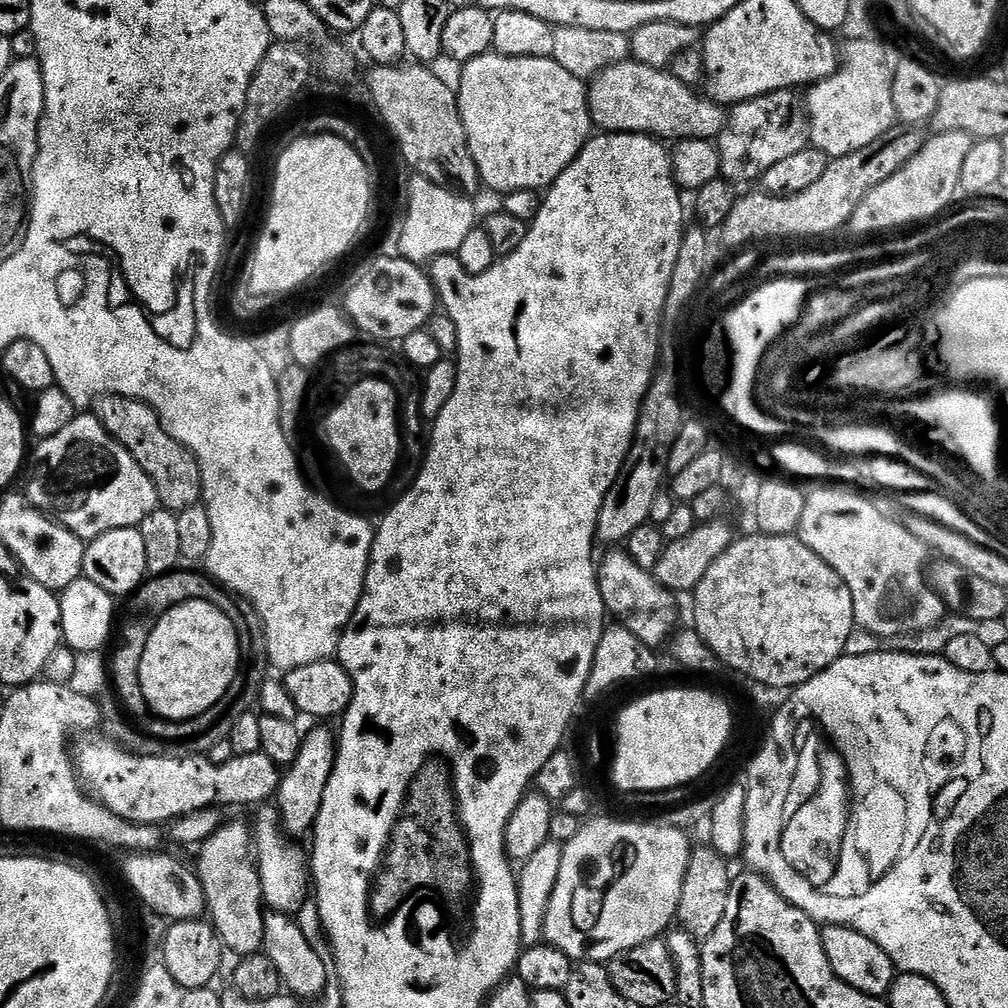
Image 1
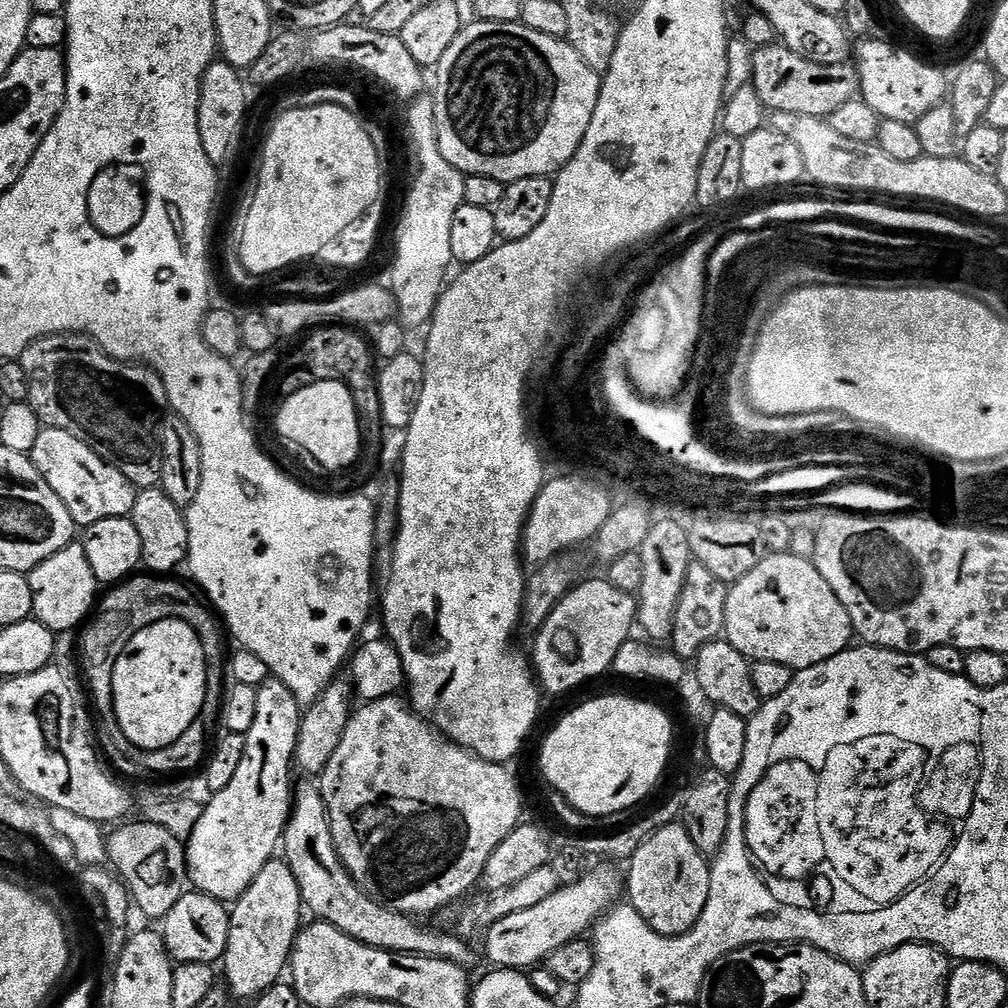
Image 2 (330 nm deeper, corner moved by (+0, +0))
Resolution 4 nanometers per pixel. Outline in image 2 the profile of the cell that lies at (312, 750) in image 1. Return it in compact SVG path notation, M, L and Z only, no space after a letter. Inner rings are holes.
M274 858L270 862L266 862L266 866L262 866L262 874L258 874L258 878L254 878L254 882L246 890L246 894L242 894L230 908L232 925L222 961L222 967L224 967L222 976L223 979L224 976L228 979L226 987L233 997L255 998L260 996L283 977L280 976L283 972L285 975L290 964L292 948L296 945L296 933L302 927L300 912L302 913L302 903L298 882L295 881L295 876L291 873L287 861L284 858Z

